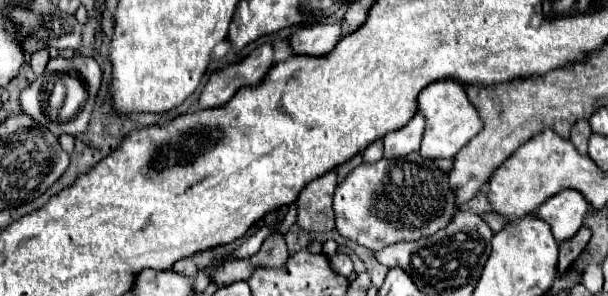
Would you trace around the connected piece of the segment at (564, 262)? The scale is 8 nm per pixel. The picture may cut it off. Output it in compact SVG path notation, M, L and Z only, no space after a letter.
M582 226L578 230L578 234L566 242L560 244L560 256L558 256L558 272L566 272L574 262L576 258L584 252L588 240L590 240L590 230L586 226Z

